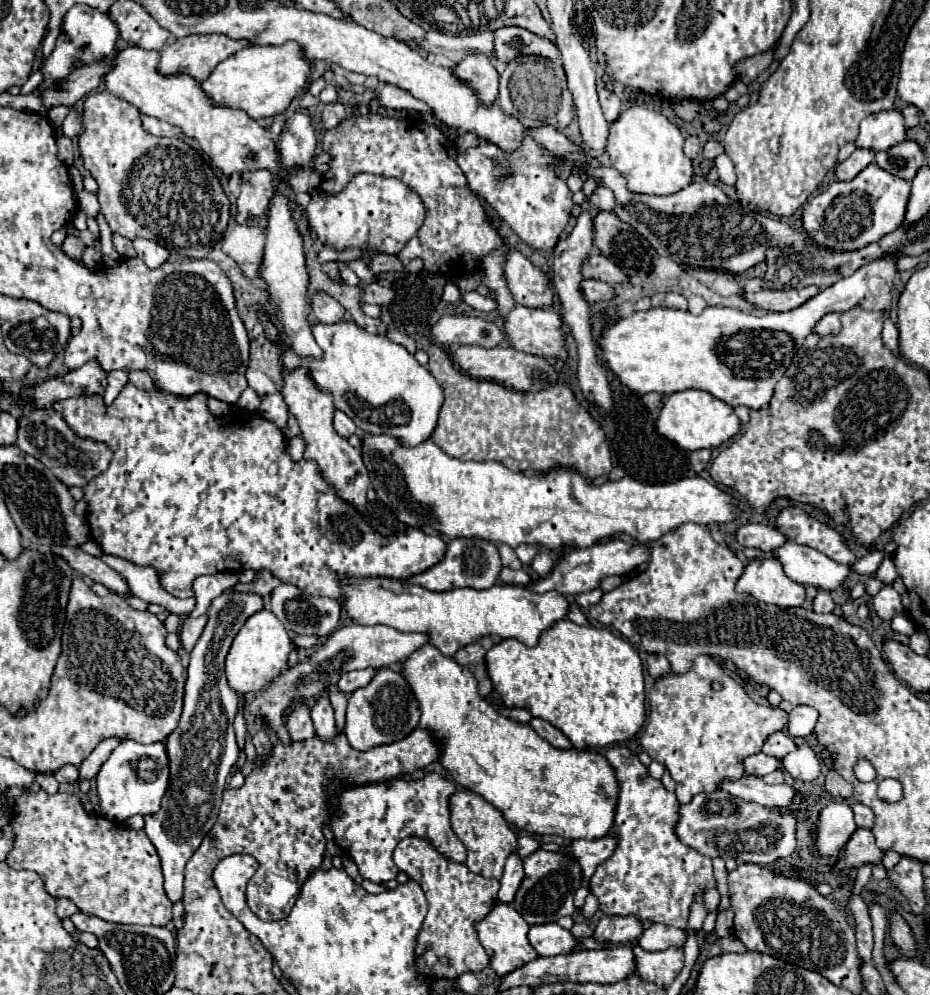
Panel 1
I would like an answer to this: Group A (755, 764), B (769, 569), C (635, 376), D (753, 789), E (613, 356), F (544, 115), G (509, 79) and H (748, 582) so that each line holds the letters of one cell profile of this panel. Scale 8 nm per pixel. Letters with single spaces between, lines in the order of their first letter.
A
B H
C E
D
F G

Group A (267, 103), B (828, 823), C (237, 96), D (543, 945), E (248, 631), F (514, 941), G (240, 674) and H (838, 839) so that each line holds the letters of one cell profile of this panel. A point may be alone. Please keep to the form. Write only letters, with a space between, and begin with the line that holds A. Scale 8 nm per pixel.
A C
B H
D
E G
F

